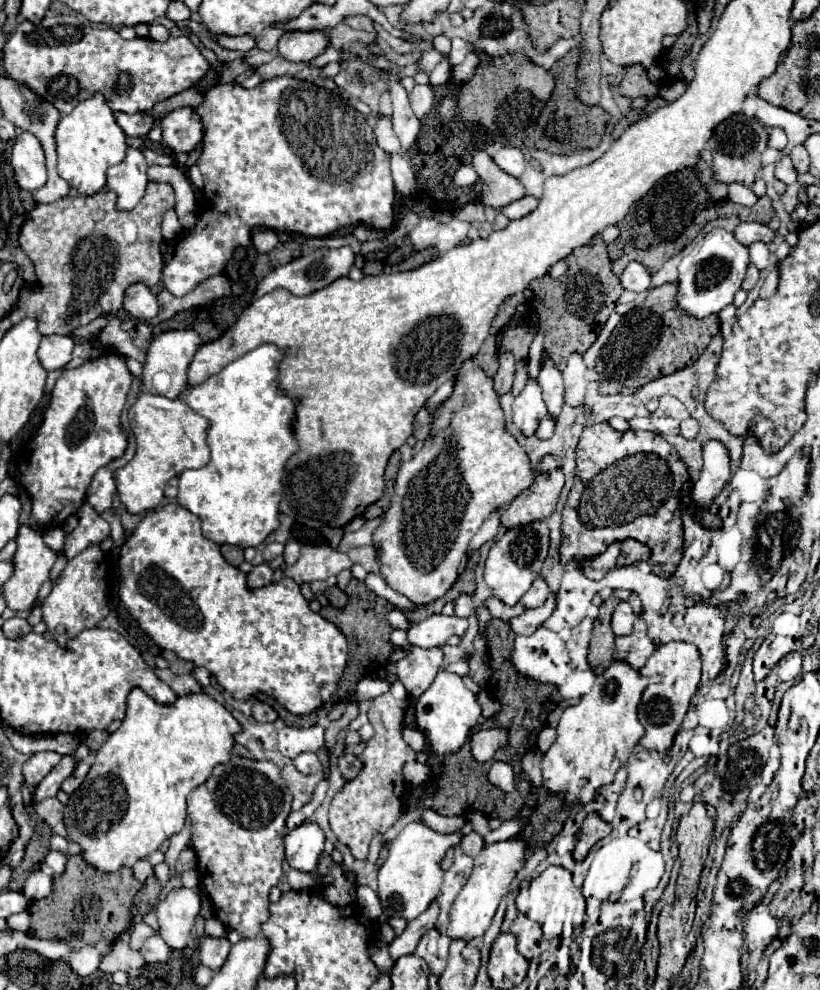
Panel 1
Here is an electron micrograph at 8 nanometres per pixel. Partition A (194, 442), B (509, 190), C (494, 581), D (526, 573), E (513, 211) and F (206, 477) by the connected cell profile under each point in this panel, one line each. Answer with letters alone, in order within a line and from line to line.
A
B
C D
E
F

